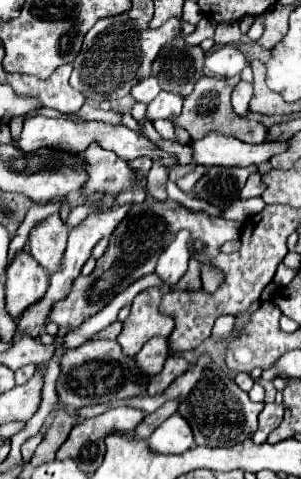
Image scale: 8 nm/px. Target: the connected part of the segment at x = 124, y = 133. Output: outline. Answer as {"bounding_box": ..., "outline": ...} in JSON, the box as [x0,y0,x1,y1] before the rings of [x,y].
{"bounding_box":[17,116,177,170],"outline":[[[29,116],[23,122],[23,130],[21,136],[17,140],[17,146],[23,152],[33,152],[39,148],[53,148],[53,150],[63,150],[69,154],[81,154],[89,148],[89,144],[99,144],[105,150],[113,150],[117,156],[121,156],[123,160],[133,160],[139,156],[147,156],[153,162],[159,162],[161,166],[165,166],[167,170],[171,170],[177,164],[177,158],[171,152],[165,152],[163,148],[159,148],[155,142],[151,142],[149,138],[137,134],[135,130],[127,128],[127,126],[111,126],[105,122],[73,122],[67,118],[47,118],[47,116]]]}

